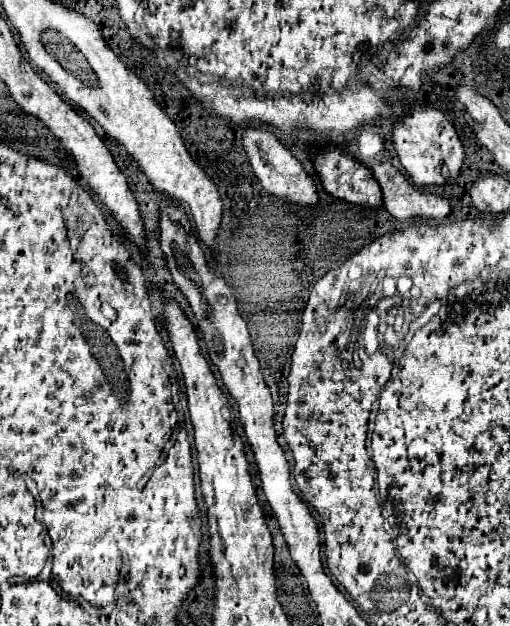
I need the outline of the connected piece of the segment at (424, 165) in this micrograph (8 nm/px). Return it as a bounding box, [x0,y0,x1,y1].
[392,105,464,187]

